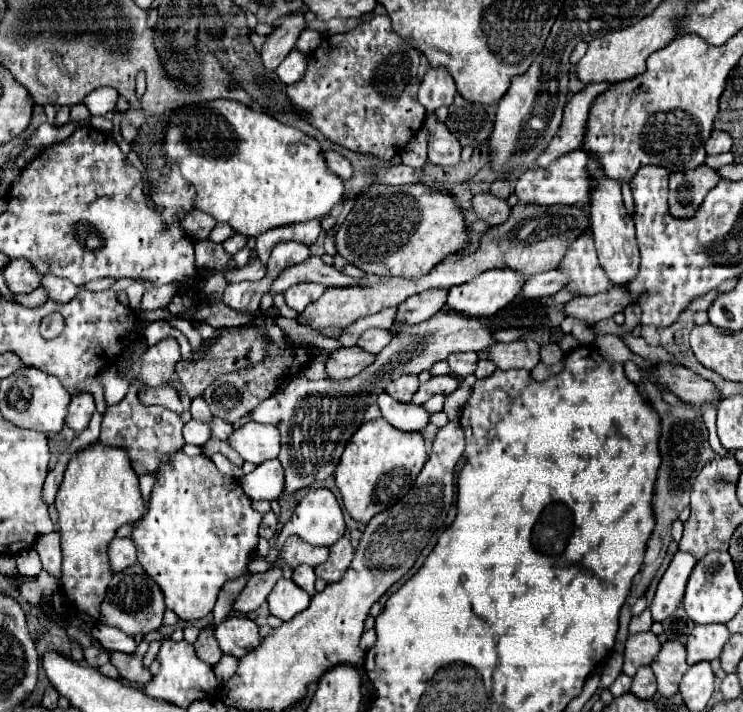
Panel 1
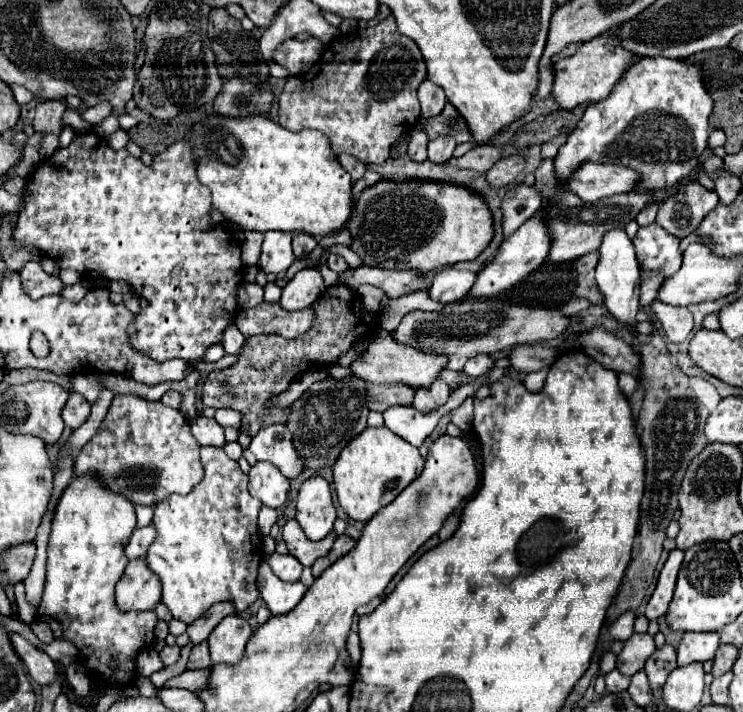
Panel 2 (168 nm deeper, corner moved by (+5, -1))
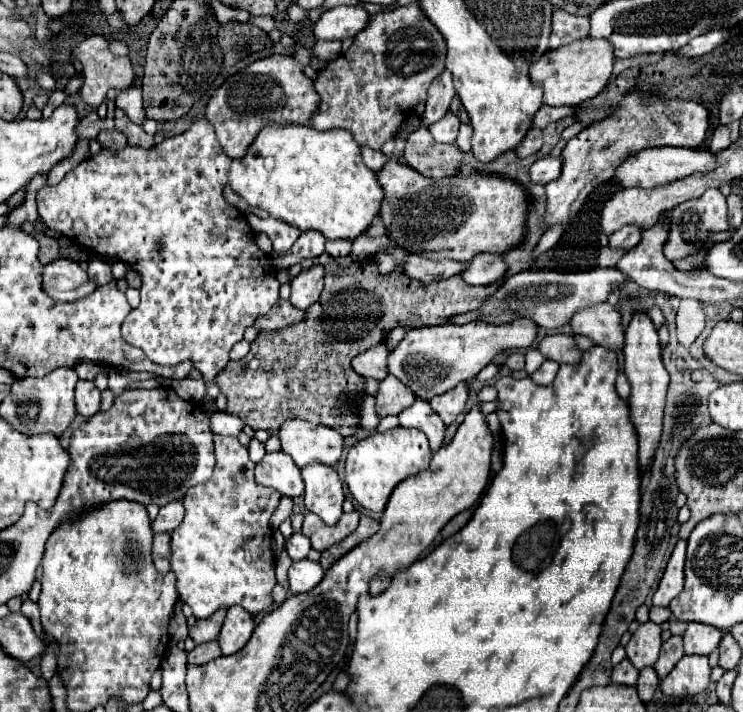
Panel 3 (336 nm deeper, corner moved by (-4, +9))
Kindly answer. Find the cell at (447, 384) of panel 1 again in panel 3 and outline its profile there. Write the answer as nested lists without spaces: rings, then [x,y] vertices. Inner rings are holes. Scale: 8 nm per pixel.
[[[456,385],[456,389],[452,389],[440,397],[432,397],[430,407],[442,417],[442,421],[446,425],[450,425],[462,413],[466,399],[468,399],[468,385]]]

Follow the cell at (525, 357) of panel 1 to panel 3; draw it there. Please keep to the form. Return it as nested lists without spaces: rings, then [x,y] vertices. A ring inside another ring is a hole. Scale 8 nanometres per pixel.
[[[548,335],[542,339],[538,351],[556,363],[578,363],[584,355],[584,351],[576,345],[572,335]]]

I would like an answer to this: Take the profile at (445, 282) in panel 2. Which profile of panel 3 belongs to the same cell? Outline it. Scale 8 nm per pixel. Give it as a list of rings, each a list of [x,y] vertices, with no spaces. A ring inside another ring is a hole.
[[[482,253],[468,263],[468,269],[462,273],[462,279],[468,285],[490,285],[502,279],[506,271],[508,271],[508,265],[500,255]]]

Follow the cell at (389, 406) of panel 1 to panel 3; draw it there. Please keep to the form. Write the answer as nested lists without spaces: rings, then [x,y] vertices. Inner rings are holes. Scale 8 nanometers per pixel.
[[[416,401],[412,407],[404,409],[404,413],[400,413],[398,419],[402,427],[420,429],[428,437],[432,453],[436,453],[442,447],[446,425],[440,421],[440,417],[432,411],[432,407],[426,401]]]

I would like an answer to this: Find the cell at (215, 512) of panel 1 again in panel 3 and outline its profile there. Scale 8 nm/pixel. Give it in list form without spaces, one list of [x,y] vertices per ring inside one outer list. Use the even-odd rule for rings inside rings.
[[[214,435],[216,447],[216,467],[212,477],[206,483],[192,487],[184,497],[186,517],[178,529],[172,531],[172,571],[176,573],[176,589],[180,599],[192,607],[192,613],[198,619],[212,617],[214,611],[222,607],[240,605],[250,615],[258,615],[272,605],[272,589],[276,585],[274,575],[274,555],[270,551],[272,531],[270,531],[270,515],[280,503],[280,493],[276,489],[258,485],[254,481],[254,463],[248,457],[248,449],[238,443],[236,437]]]

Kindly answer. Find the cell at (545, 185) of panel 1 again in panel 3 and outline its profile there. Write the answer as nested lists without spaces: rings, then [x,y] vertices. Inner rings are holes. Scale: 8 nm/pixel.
[[[660,147],[636,153],[628,157],[614,173],[614,181],[622,187],[644,187],[654,189],[660,185],[668,185],[678,179],[686,179],[692,173],[706,173],[718,167],[718,159],[712,151],[698,151],[698,149],[680,149],[680,147]]]

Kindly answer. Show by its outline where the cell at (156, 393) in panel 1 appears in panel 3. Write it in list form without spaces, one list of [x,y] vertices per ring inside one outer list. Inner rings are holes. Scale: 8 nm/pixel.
[[[194,379],[174,381],[172,387],[182,399],[190,399],[190,401],[200,401],[200,399],[204,399],[208,395],[206,393],[206,383],[202,379],[200,381],[194,381]]]

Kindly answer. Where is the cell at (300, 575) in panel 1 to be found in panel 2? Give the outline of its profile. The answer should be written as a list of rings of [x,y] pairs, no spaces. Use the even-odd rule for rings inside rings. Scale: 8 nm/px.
[[[265,553],[263,557],[269,567],[273,569],[273,573],[277,577],[281,577],[283,581],[289,581],[289,583],[295,583],[301,579],[301,571],[303,571],[303,565],[293,557],[293,555],[279,555],[279,553]]]

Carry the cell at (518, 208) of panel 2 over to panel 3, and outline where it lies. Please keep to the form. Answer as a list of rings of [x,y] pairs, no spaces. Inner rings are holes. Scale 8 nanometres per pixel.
[[[542,157],[530,167],[530,177],[534,183],[550,183],[560,175],[562,169],[562,157]]]

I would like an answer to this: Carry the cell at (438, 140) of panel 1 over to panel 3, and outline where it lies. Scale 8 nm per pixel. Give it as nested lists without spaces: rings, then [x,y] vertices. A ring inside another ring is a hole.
[[[446,113],[440,121],[436,121],[436,125],[430,125],[428,131],[438,143],[454,143],[458,135],[458,127],[460,127],[460,119],[454,113]]]

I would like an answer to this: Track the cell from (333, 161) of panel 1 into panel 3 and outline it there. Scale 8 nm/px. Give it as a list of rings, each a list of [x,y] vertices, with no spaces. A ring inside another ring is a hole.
[[[362,149],[362,159],[372,171],[380,171],[388,161],[382,151],[374,151],[374,149]]]

